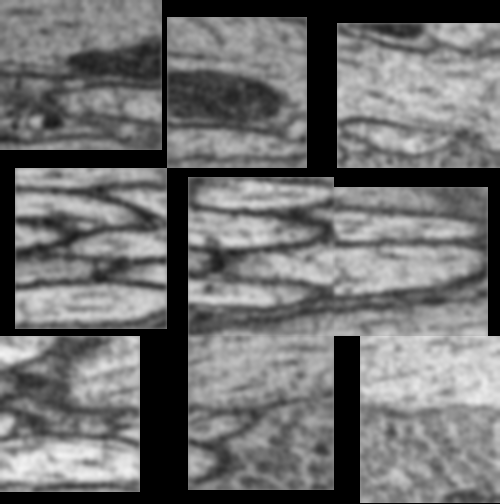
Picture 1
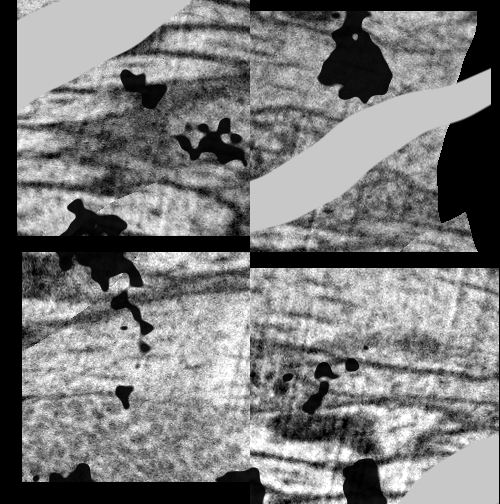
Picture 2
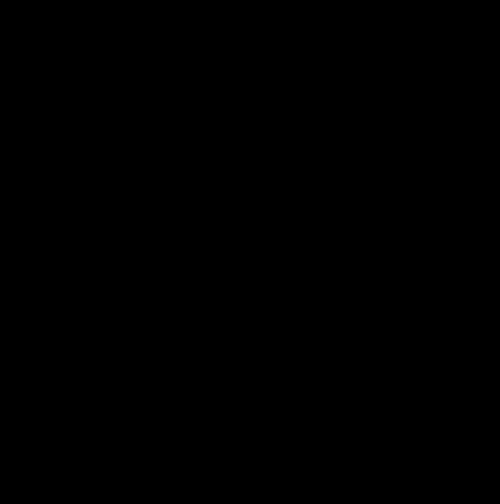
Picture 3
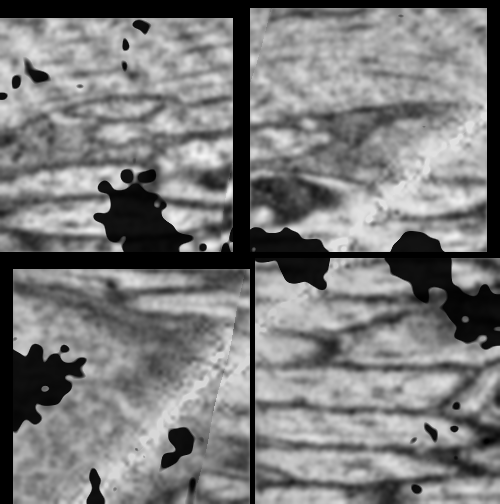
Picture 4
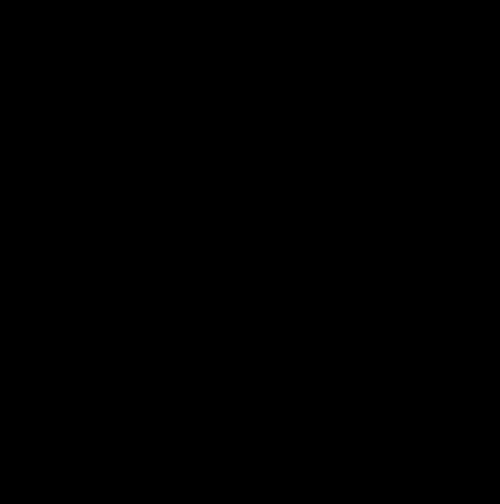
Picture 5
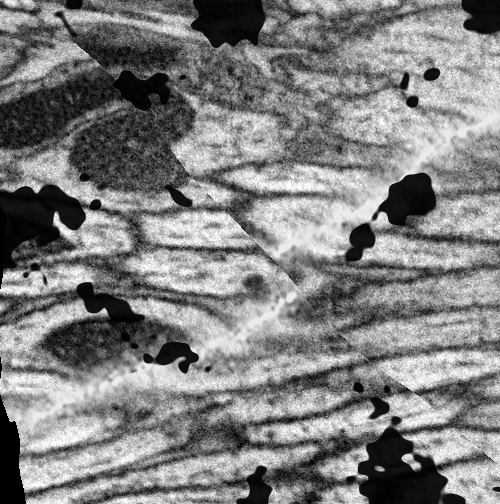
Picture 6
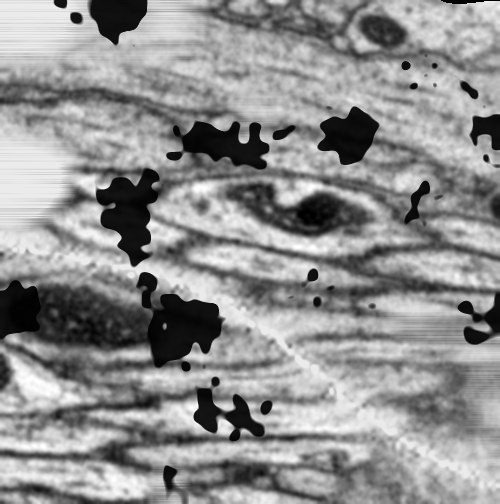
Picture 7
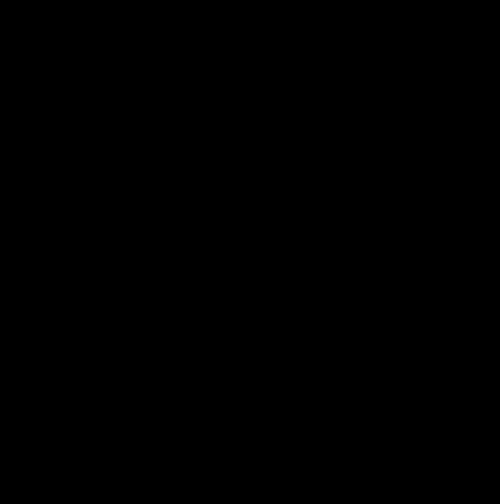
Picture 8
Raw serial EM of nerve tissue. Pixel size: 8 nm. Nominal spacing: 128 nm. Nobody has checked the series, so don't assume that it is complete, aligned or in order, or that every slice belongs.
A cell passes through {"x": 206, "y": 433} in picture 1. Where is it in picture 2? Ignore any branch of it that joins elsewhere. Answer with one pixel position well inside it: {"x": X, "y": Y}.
{"x": 205, "y": 176}

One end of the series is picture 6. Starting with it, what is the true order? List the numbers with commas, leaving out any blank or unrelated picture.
6, 7, 4, 2, 1

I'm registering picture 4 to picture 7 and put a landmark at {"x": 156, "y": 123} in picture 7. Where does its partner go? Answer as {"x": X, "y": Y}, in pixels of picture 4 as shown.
{"x": 344, "y": 127}

